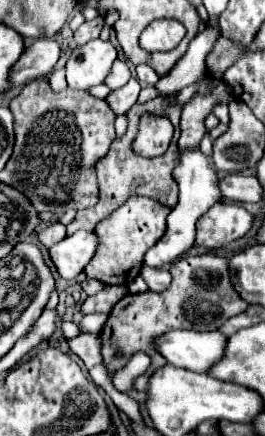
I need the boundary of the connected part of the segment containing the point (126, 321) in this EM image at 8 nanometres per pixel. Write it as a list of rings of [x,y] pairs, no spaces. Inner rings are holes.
[[[202,254],[202,256],[186,256],[176,260],[170,266],[172,274],[172,284],[164,292],[142,292],[142,294],[128,294],[120,302],[114,304],[110,310],[110,316],[100,332],[102,340],[102,358],[104,366],[110,374],[114,376],[116,370],[124,368],[126,362],[136,352],[146,352],[152,358],[150,368],[146,374],[134,380],[134,392],[146,392],[148,388],[148,378],[152,372],[160,366],[164,366],[164,358],[154,350],[152,340],[164,332],[170,330],[218,330],[230,316],[236,316],[244,312],[248,306],[246,302],[232,290],[230,284],[230,272],[228,272],[228,258],[220,258],[214,254]],[[116,350],[122,350],[124,356],[118,360],[114,358]]]

